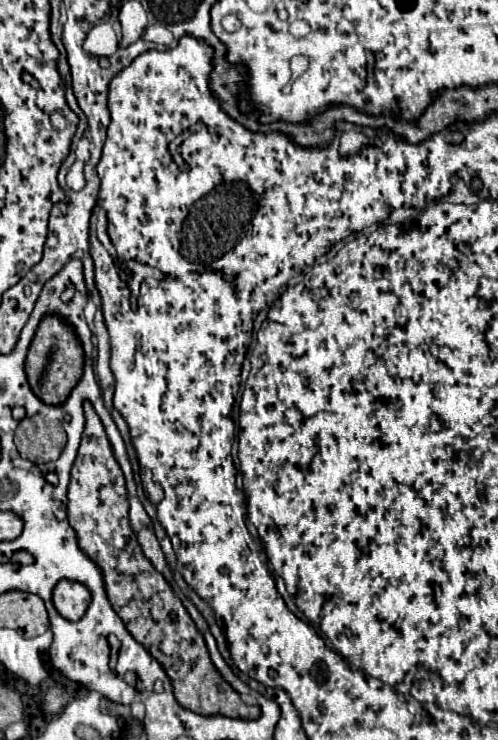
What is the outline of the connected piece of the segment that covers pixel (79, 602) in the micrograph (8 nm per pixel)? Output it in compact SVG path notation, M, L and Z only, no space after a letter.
M61 580L53 590L53 604L67 620L79 620L91 604L91 592L73 580Z

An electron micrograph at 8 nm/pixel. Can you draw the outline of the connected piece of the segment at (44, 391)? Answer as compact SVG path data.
M45 316L41 320L39 330L27 354L25 372L27 372L27 380L33 394L41 402L53 404L53 406L63 404L69 398L75 384L79 382L83 374L83 350L81 350L81 344L77 342L75 332L67 324L63 324L57 316Z

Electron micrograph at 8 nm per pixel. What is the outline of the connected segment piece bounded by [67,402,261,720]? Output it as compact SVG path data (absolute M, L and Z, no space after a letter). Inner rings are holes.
M85 402L83 408L87 424L71 470L67 518L71 528L77 532L81 550L103 570L105 588L113 610L119 614L131 636L143 644L149 654L165 668L173 682L175 698L183 708L203 716L221 714L227 718L257 720L261 716L261 708L247 706L241 696L223 680L223 676L213 666L205 640L187 614L185 606L173 594L173 588L163 578L163 574L157 572L145 558L129 526L127 488L121 466L115 462L113 446L93 406Z

